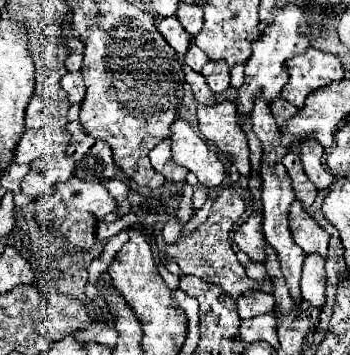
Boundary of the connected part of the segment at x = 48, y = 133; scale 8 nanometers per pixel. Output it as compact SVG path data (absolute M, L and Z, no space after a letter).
M35 81L35 93L47 101L47 121L43 127L37 127L35 131L39 131L39 139L43 143L43 153L33 159L29 173L24 177L21 183L21 191L23 194L39 199L41 195L51 195L53 193L53 185L59 181L69 181L75 175L75 161L67 154L67 148L70 143L71 135L67 134L66 124L67 112L71 107L67 93L63 91L59 83L47 83L47 81Z

